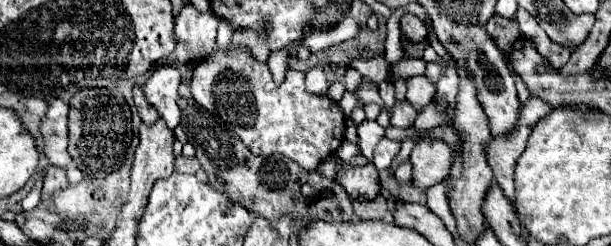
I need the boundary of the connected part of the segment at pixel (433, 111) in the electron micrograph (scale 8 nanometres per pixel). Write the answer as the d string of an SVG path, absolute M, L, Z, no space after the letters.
M431 102L420 114L417 114L417 118L413 124L414 128L418 132L441 126L444 121L442 113L436 108L436 105Z

